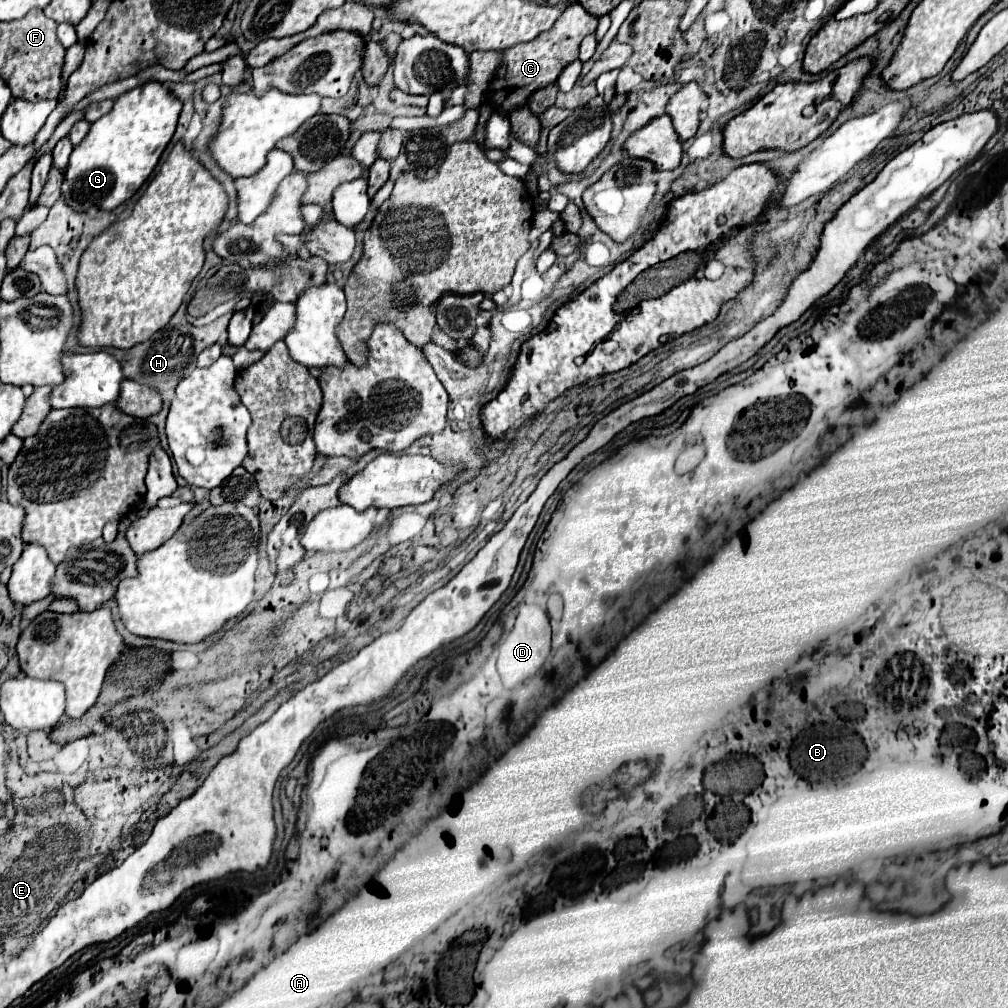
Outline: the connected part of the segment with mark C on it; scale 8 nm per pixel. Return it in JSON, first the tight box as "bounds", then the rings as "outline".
{"bounds":[486,3,598,115],"outline":[[[578,3],[570,5],[564,9],[564,13],[558,17],[558,21],[544,33],[540,33],[536,39],[528,41],[528,43],[518,43],[514,47],[508,47],[502,55],[502,63],[496,69],[496,75],[492,77],[488,89],[486,89],[486,101],[500,113],[500,115],[508,115],[510,111],[518,109],[520,105],[524,105],[528,101],[528,97],[554,83],[558,79],[558,75],[562,73],[562,69],[578,59],[578,47],[580,41],[594,33],[598,25],[598,17],[586,13],[586,9]]]}

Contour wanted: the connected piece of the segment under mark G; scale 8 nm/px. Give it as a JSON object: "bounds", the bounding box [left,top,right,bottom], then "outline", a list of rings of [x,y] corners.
{"bounds":[62,81,182,211],"outline":[[[148,81],[114,99],[112,111],[90,125],[88,135],[70,155],[62,183],[66,203],[76,211],[84,211],[92,205],[112,211],[130,199],[150,177],[160,155],[170,143],[180,111],[182,101],[158,81]]]}

